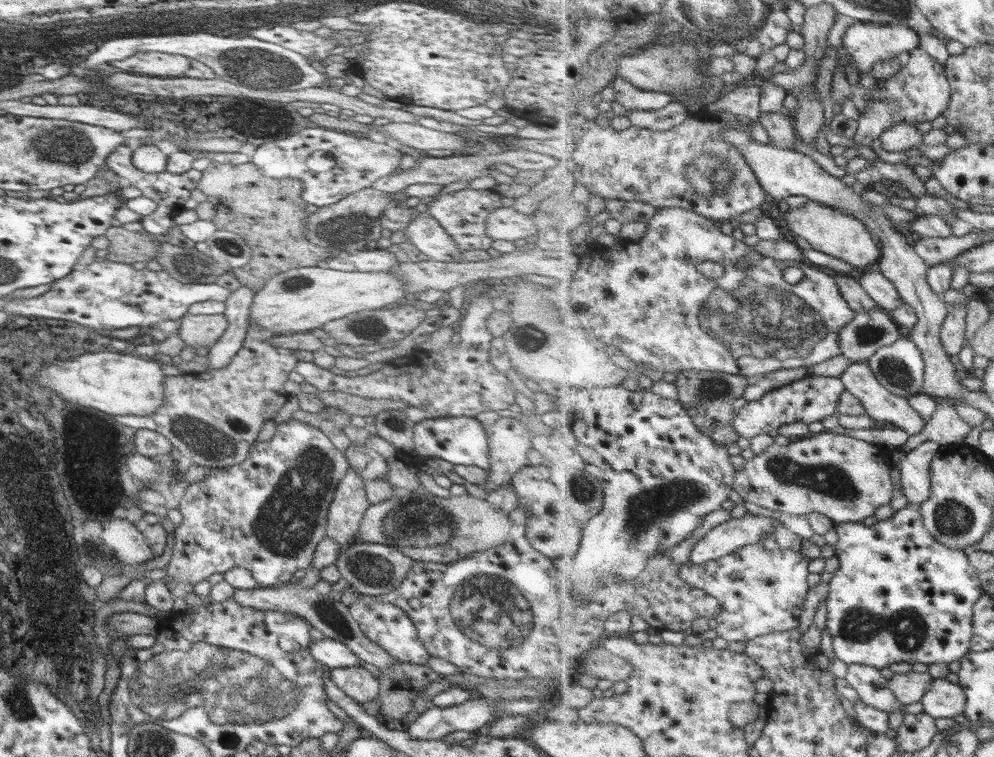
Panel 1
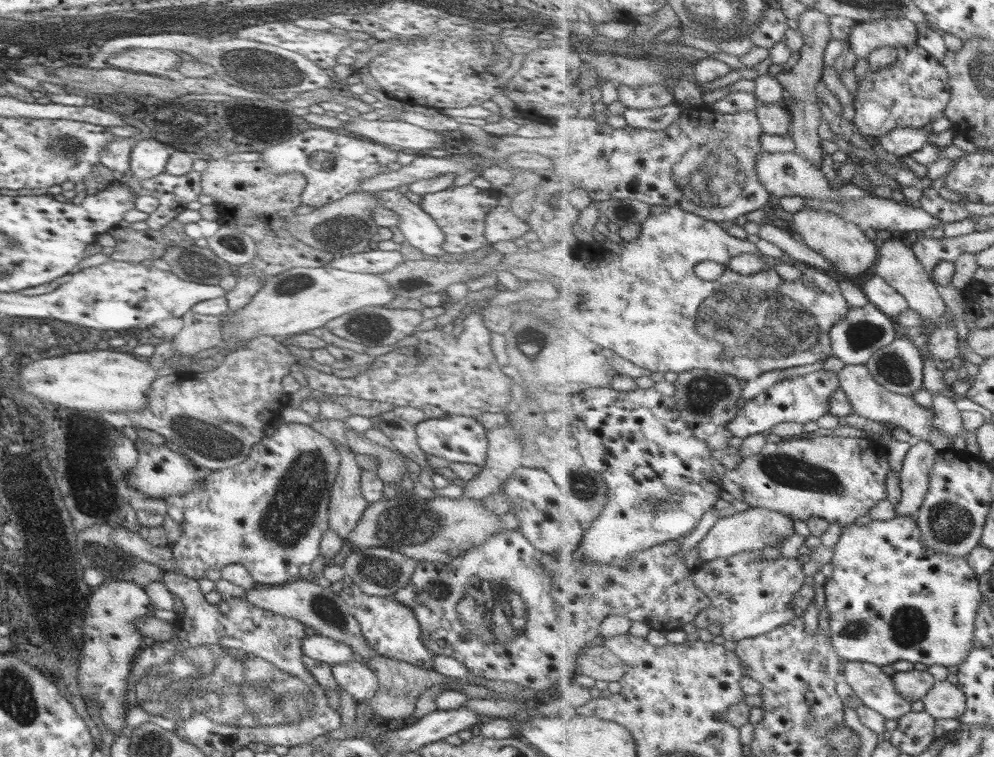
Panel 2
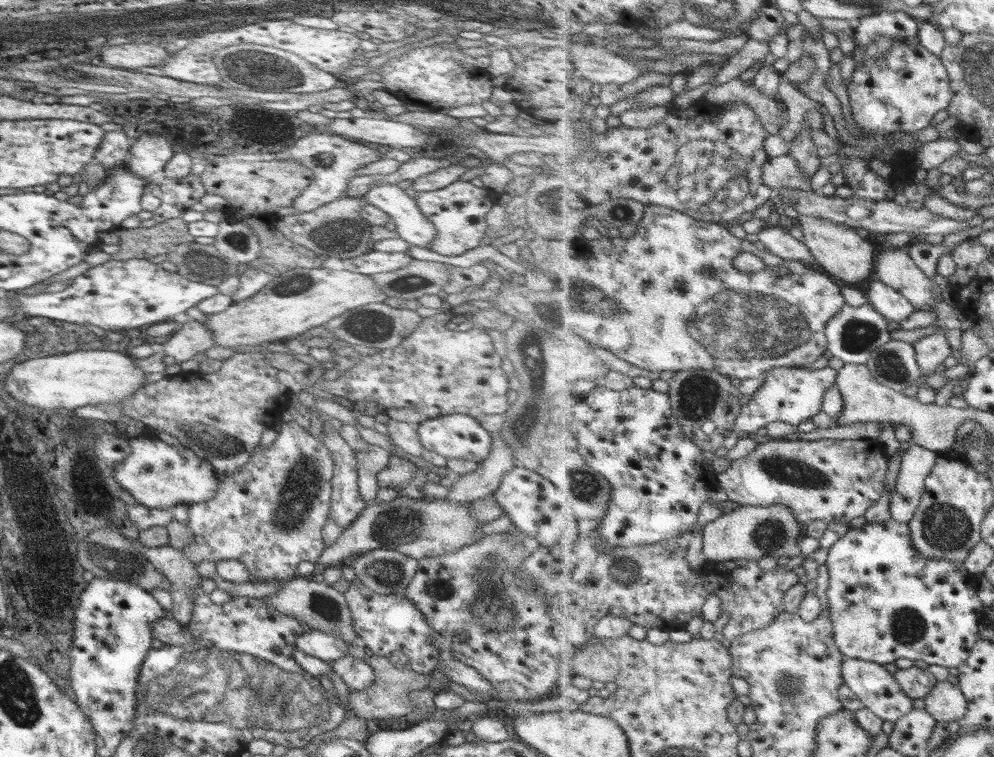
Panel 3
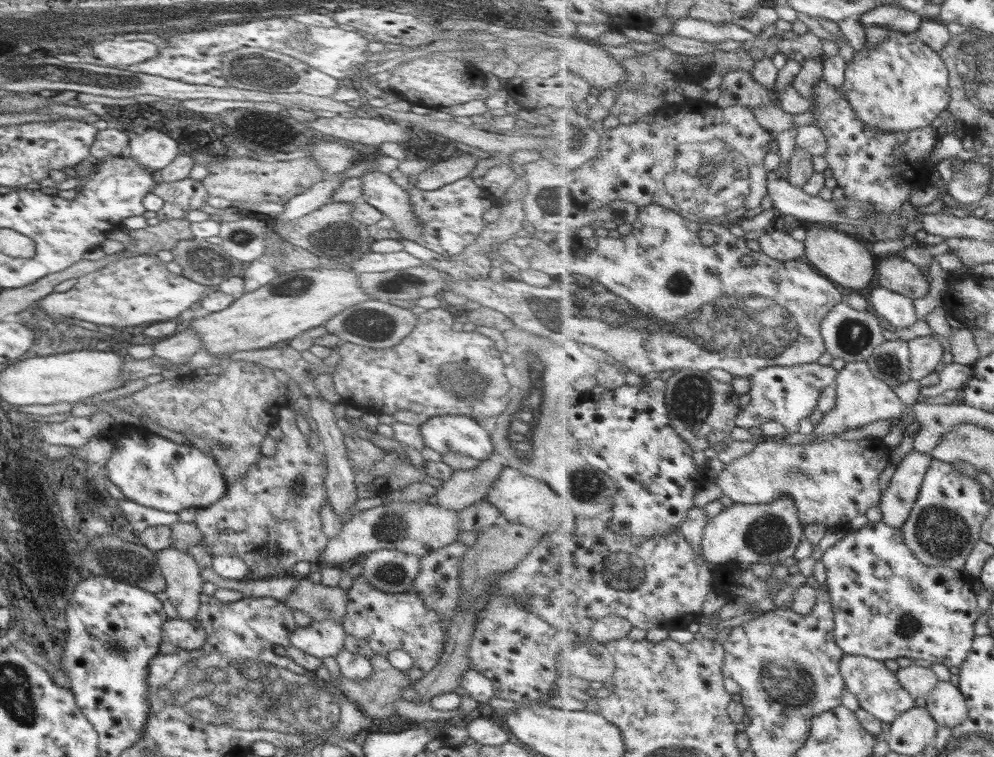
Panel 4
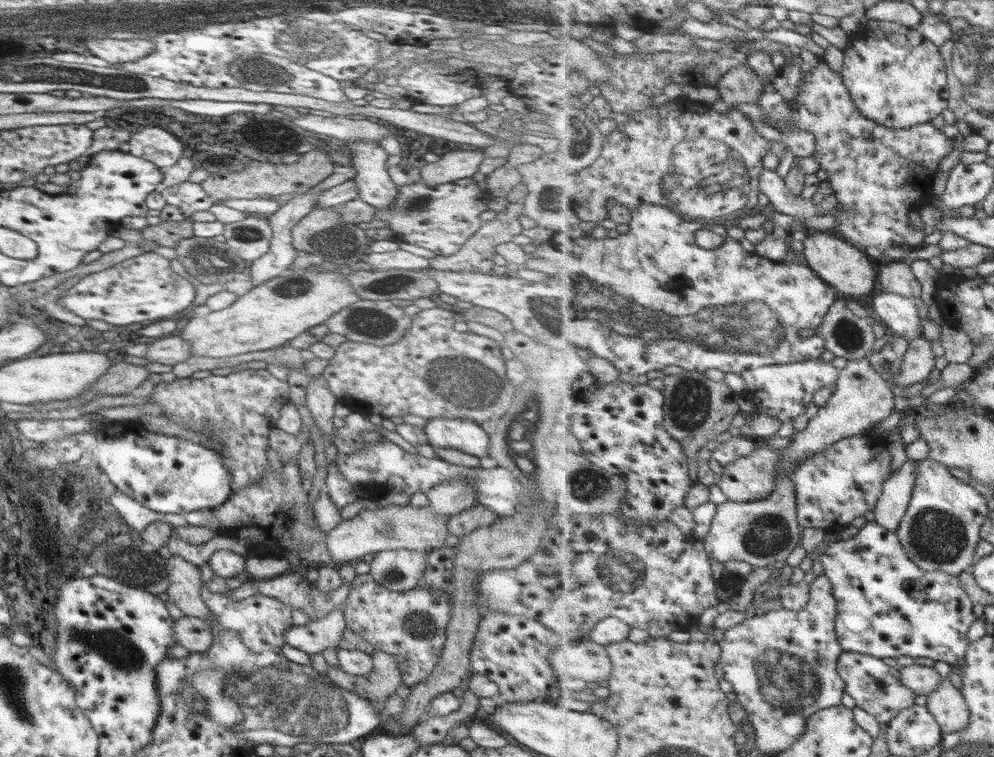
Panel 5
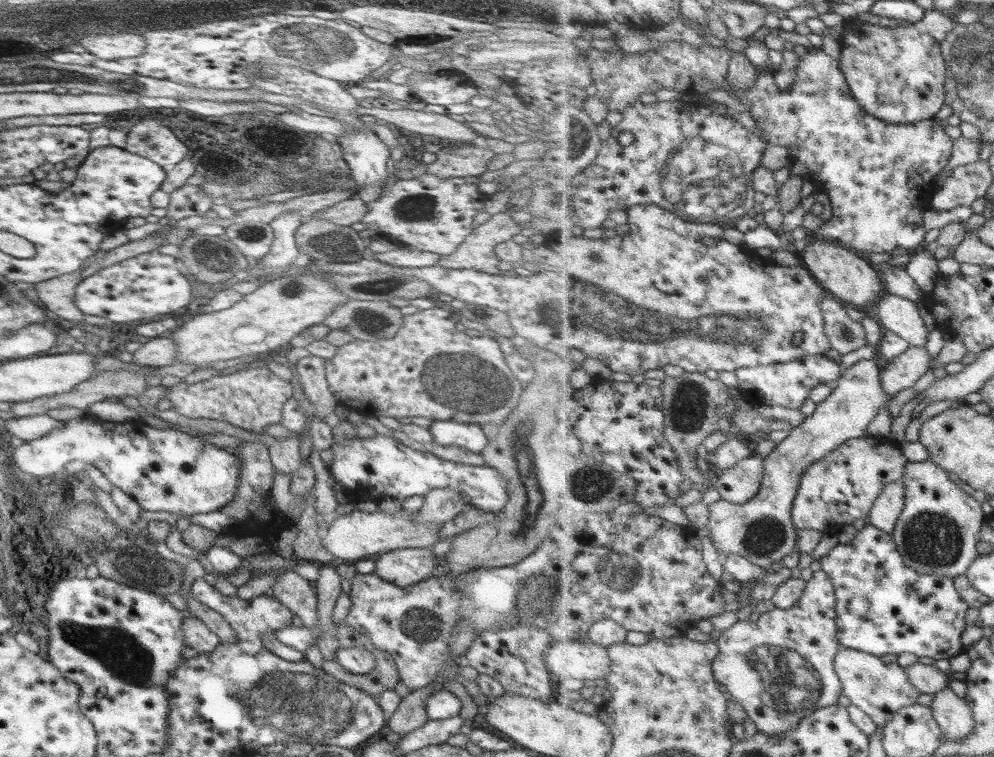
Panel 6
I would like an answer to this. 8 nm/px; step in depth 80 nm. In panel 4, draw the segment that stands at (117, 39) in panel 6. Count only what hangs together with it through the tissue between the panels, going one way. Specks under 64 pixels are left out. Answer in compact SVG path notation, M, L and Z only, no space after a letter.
M144 40L99 42L92 45L92 55L105 66L130 66L158 55L157 47Z

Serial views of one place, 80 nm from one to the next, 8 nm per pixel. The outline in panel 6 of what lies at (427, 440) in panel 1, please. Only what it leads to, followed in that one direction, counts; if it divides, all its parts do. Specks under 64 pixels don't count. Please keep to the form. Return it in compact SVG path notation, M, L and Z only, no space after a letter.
M435 420L428 426L428 432L432 444L464 448L473 454L479 454L489 444L489 440L476 424L457 424L448 420Z

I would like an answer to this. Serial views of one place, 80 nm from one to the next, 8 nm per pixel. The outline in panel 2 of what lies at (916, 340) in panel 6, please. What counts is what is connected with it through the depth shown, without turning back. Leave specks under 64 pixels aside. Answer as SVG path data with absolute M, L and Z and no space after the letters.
M877 274L870 276L864 282L862 289L871 303L893 319L910 308L906 297L899 294L883 277Z

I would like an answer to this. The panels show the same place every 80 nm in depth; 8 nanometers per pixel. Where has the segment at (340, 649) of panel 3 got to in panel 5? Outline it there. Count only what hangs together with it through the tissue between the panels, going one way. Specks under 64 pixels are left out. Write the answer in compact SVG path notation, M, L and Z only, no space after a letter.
M338 609L304 626L291 626L283 633L283 642L307 655L321 654L325 649L337 649L344 629L343 612Z

